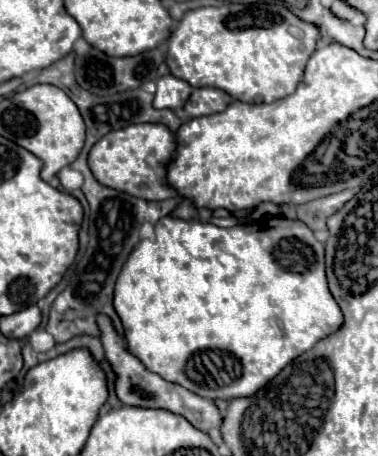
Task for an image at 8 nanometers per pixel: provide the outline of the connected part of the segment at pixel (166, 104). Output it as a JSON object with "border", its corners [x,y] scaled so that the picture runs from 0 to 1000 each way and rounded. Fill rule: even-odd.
{"border":[[[434,164],[413,178],[413,208],[407,208],[407,235],[413,239],[481,239],[487,235],[487,221],[497,221],[503,204],[508,204],[508,191],[460,169],[460,164]]]}

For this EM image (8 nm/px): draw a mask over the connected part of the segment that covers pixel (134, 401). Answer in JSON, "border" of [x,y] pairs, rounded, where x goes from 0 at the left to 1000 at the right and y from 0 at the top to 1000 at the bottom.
{"border":[[[270,704],[270,752],[275,752],[275,774],[280,787],[291,796],[291,809],[302,818],[302,857],[307,871],[317,875],[323,888],[339,893],[376,893],[376,897],[434,897],[444,906],[466,906],[471,914],[487,914],[513,941],[529,941],[550,954],[561,954],[566,941],[582,941],[582,923],[593,923],[593,901],[561,879],[561,875],[540,875],[519,862],[492,857],[487,849],[434,836],[423,822],[397,818],[381,809],[381,800],[339,774],[339,765],[328,757],[312,752],[312,735],[296,721],[291,704]]]}

